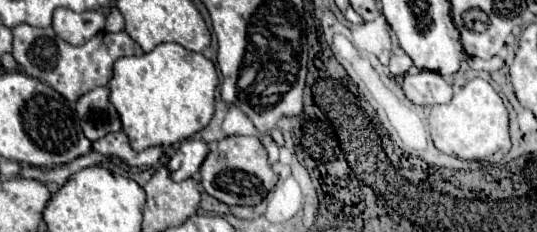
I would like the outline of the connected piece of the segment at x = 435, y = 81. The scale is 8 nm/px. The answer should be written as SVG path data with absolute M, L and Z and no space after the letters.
M420 71L418 75L406 75L402 81L402 91L406 99L416 105L446 103L452 97L452 87L442 79L440 73L434 71Z

